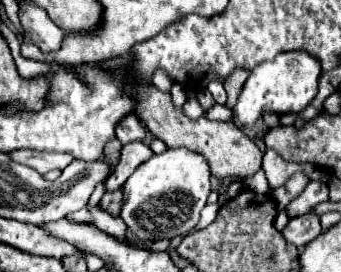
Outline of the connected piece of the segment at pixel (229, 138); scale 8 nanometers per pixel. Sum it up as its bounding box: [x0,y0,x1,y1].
[130,85,264,181]

